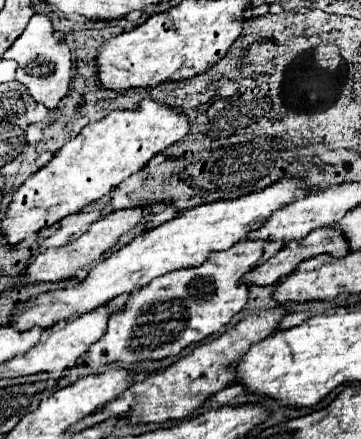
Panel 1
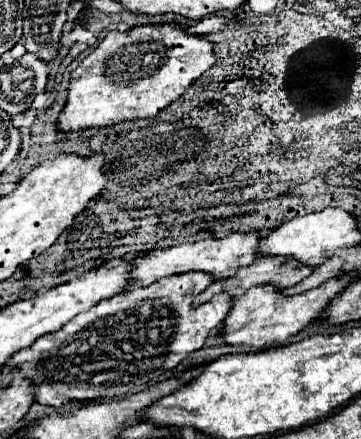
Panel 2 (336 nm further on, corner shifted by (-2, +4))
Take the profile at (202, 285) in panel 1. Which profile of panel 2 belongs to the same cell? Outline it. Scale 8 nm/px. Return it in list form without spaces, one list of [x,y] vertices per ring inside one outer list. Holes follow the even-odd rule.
[[[186,272],[160,278],[158,282],[144,288],[132,288],[110,300],[100,300],[92,310],[78,314],[58,332],[46,334],[38,338],[28,350],[14,354],[14,358],[4,364],[4,374],[8,374],[12,366],[18,366],[22,374],[34,378],[34,384],[38,386],[36,402],[46,406],[62,406],[68,400],[100,400],[134,394],[146,388],[150,382],[156,382],[164,372],[176,368],[190,352],[202,348],[210,332],[222,324],[230,312],[230,306],[234,304],[230,294],[222,292],[206,304],[192,306],[192,300],[212,282],[214,278],[210,274]]]

